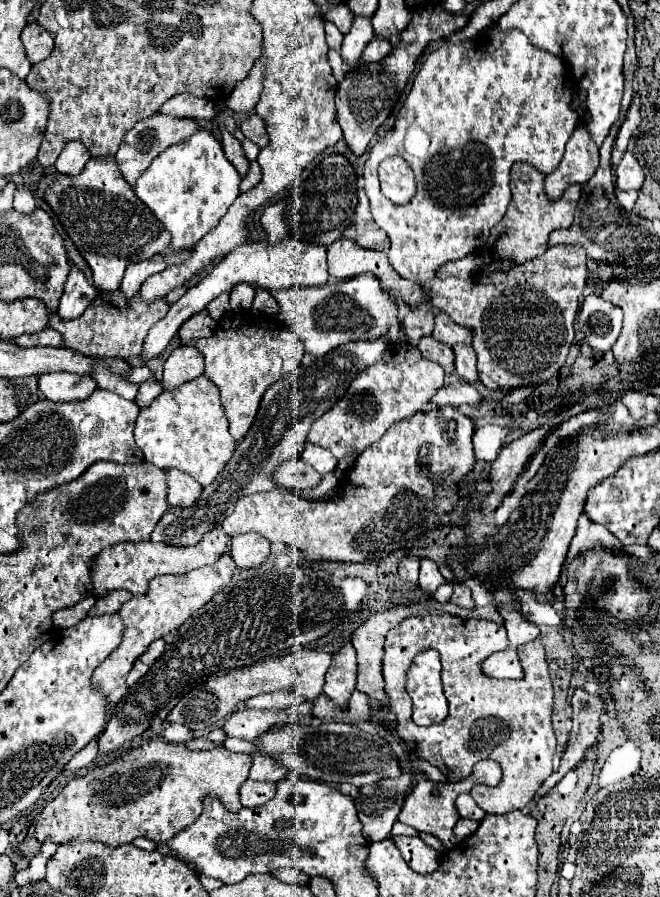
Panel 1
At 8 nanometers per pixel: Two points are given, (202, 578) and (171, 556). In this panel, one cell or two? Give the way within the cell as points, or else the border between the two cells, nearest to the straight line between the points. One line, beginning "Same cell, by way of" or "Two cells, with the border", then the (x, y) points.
Two cells, with the border (132, 595), (142, 595), (148, 592), (149, 583), (154, 578), (156, 578), (156, 576), (168, 574), (187, 574), (192, 570), (215, 564), (226, 553)

